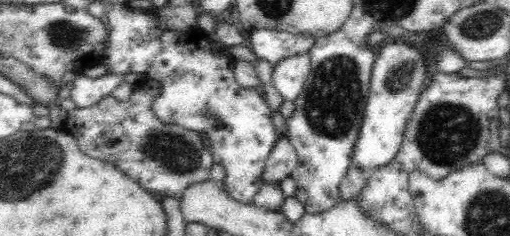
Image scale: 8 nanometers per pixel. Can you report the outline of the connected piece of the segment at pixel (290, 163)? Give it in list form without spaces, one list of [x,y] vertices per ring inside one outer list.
[[[278,135],[278,141],[274,143],[268,159],[265,161],[265,168],[262,172],[263,183],[280,185],[286,177],[291,177],[290,173],[298,165],[298,156],[294,146],[286,135]]]

